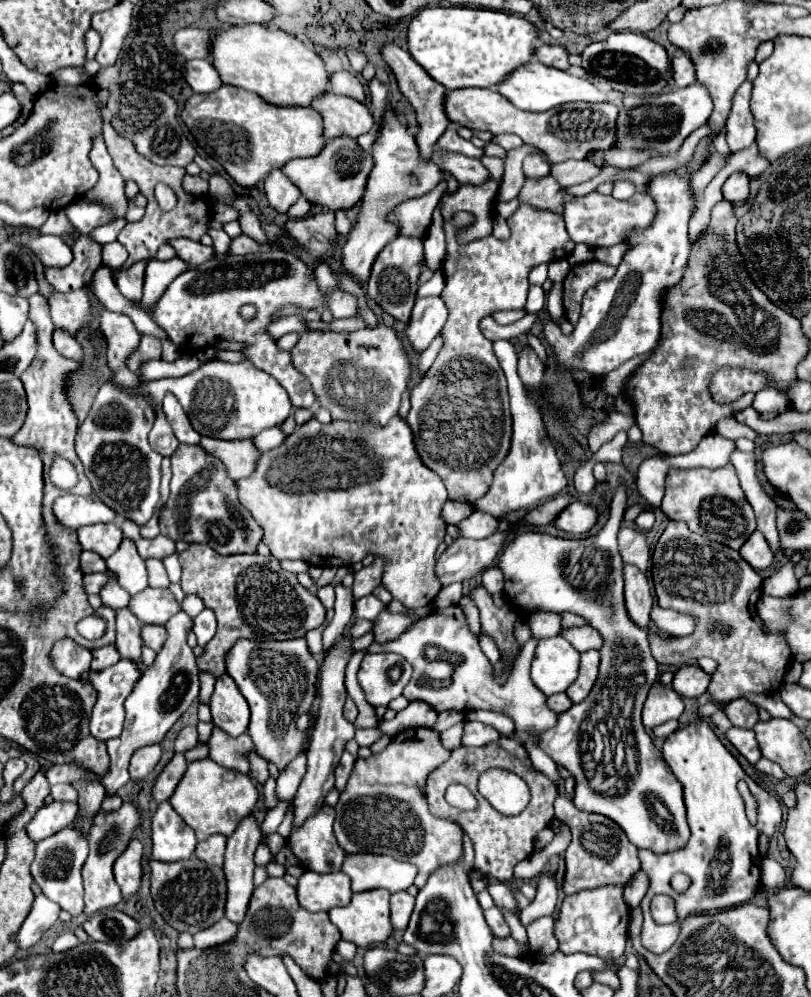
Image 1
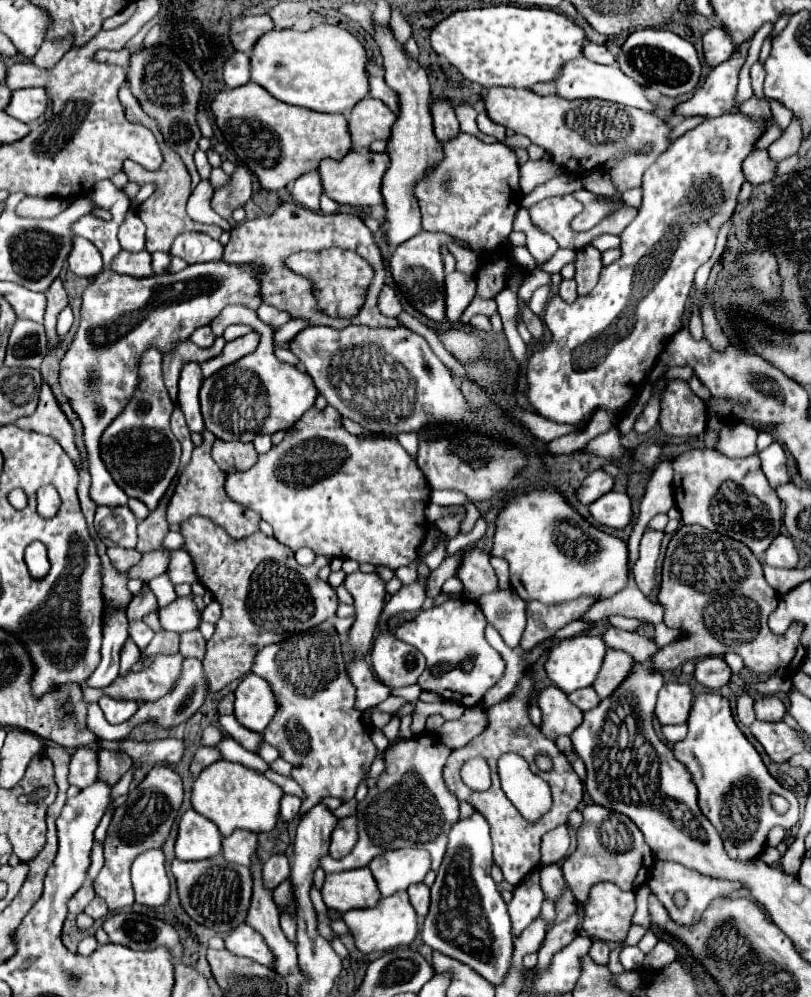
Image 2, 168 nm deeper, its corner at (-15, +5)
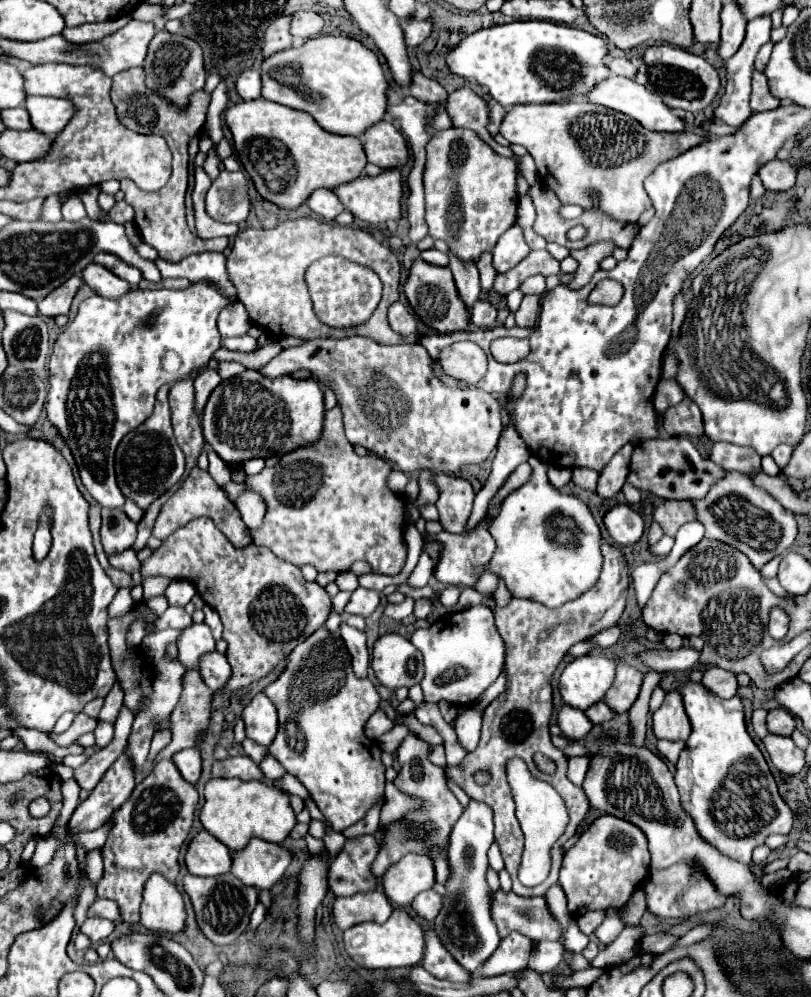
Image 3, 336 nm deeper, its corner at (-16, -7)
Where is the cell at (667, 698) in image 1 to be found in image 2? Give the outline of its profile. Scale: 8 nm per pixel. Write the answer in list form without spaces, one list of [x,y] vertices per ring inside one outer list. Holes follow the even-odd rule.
[[[669,682],[661,688],[655,716],[661,724],[683,724],[689,718],[689,710],[693,704],[693,690],[689,684]]]

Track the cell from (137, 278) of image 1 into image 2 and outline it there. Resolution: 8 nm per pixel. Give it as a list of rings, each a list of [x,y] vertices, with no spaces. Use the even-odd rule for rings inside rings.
[[[147,250],[131,254],[131,252],[121,252],[113,264],[111,264],[113,272],[125,274],[125,276],[153,276],[151,270],[151,254]]]

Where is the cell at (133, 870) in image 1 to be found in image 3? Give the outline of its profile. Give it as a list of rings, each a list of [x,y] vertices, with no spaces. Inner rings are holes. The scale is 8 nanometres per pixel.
[[[158,874],[148,878],[142,900],[142,924],[152,932],[170,932],[178,934],[186,924],[186,910],[182,894],[174,884],[164,880]]]

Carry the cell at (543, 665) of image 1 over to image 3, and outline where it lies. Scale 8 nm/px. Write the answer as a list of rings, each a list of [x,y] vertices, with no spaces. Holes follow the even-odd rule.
[[[586,654],[568,664],[560,676],[560,694],[572,708],[586,710],[604,700],[616,678],[616,664],[598,654]]]

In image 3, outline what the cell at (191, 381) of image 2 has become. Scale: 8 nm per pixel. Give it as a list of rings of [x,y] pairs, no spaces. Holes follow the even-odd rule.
[[[212,358],[212,360],[208,362],[208,366],[206,366],[204,370],[200,370],[200,374],[198,374],[196,380],[194,380],[194,386],[196,386],[196,412],[198,412],[198,414],[202,412],[202,408],[204,408],[206,400],[208,400],[210,392],[222,382],[220,374],[216,372],[216,368],[218,368],[218,360]]]

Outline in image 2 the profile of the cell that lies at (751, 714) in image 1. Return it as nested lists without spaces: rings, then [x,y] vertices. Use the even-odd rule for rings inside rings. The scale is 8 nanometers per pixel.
[[[757,696],[755,698],[755,716],[763,722],[779,722],[787,712],[785,704],[777,696]]]

